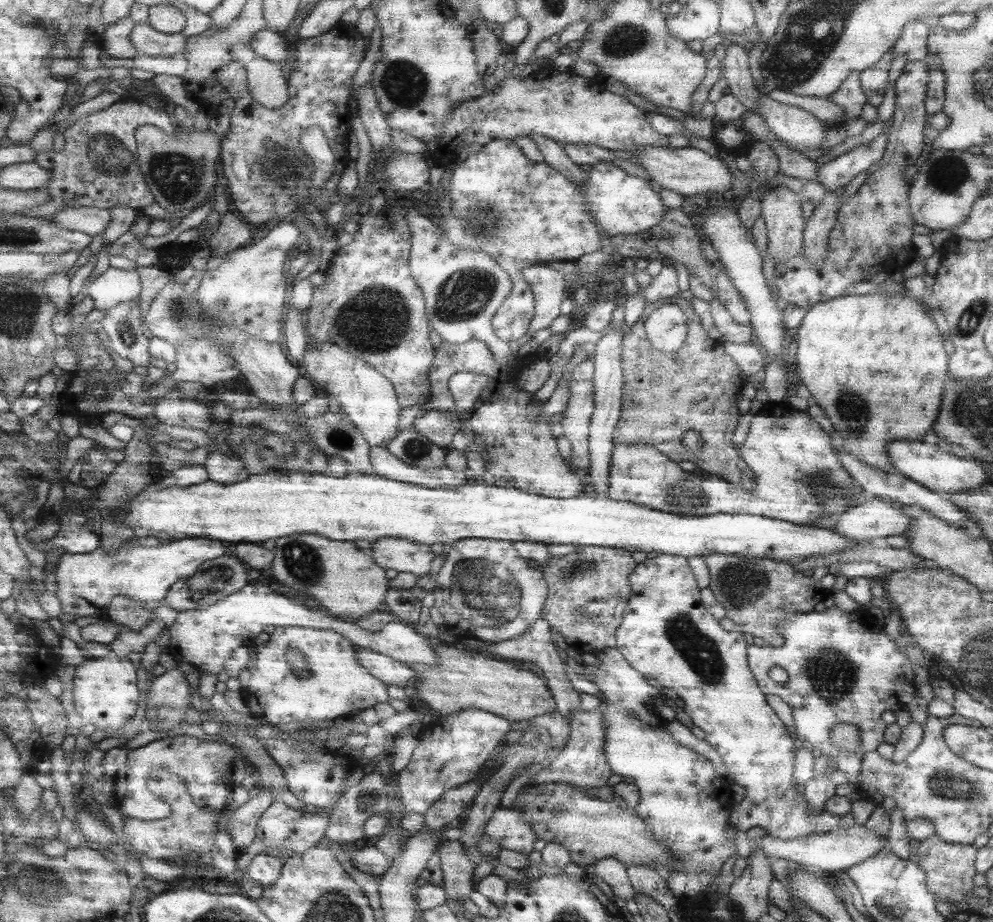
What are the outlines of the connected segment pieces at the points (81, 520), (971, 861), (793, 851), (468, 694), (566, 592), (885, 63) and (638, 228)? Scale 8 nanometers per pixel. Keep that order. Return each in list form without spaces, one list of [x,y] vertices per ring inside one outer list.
[[[69,511],[62,517],[62,527],[58,533],[47,542],[38,544],[42,552],[66,549],[68,553],[90,554],[103,546],[103,538],[86,525],[88,519],[84,513]]]
[[[935,834],[920,841],[916,854],[920,858],[918,866],[924,870],[926,885],[933,895],[946,898],[953,905],[964,900],[963,896],[974,888],[976,847],[972,845],[952,844],[944,842]]]
[[[856,823],[848,828],[838,826],[831,831],[814,832],[788,840],[774,838],[767,834],[752,841],[753,848],[765,850],[770,858],[786,859],[820,874],[852,868],[878,854],[885,845],[888,846],[886,837]]]
[[[437,642],[434,646],[440,663],[436,667],[424,667],[418,669],[418,681],[415,688],[418,690],[419,700],[427,702],[431,708],[438,710],[442,715],[456,714],[463,710],[483,710],[484,712],[497,713],[498,716],[505,717],[511,722],[522,722],[522,720],[532,721],[543,714],[551,714],[557,710],[555,700],[551,690],[542,678],[538,678],[530,670],[519,670],[512,663],[503,662],[502,660],[493,660],[490,657],[482,656],[475,652],[466,652],[458,650],[450,643]]]
[[[582,546],[577,552],[566,555],[552,555],[543,566],[539,566],[548,589],[543,609],[546,623],[556,628],[568,646],[586,658],[605,649],[615,648],[616,630],[620,627],[624,609],[632,595],[629,576],[636,565],[630,551],[605,550],[593,546]]]
[[[889,50],[872,68],[867,68],[859,73],[859,79],[863,93],[866,95],[867,104],[879,107],[884,98],[885,88],[888,81],[888,70],[893,60],[893,52]]]
[[[512,140],[491,141],[455,168],[448,188],[452,213],[442,215],[438,221],[450,244],[460,246],[460,250],[488,253],[512,277],[512,290],[492,320],[494,332],[500,340],[514,341],[524,336],[533,317],[535,296],[521,275],[523,268],[553,262],[575,262],[584,254],[600,251],[601,232],[612,237],[644,232],[656,226],[667,211],[661,196],[652,190],[650,181],[630,176],[613,163],[591,165],[587,174],[586,182],[578,186],[554,168],[530,161]]]

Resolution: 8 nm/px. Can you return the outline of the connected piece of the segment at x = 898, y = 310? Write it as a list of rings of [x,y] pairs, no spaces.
[[[904,288],[901,293],[888,297],[880,293],[840,295],[813,304],[792,335],[798,344],[795,360],[797,378],[810,391],[811,401],[826,412],[836,434],[842,438],[843,450],[872,468],[896,472],[889,461],[888,444],[896,440],[922,441],[926,434],[932,432],[940,410],[944,380],[948,378],[948,354],[944,352],[940,332],[928,318],[926,310]]]

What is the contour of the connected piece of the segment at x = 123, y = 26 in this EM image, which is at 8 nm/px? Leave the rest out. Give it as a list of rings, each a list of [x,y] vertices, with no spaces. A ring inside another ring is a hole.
[[[128,17],[107,28],[102,34],[102,44],[106,56],[135,59],[139,55],[139,50],[132,42],[132,33],[136,25],[137,22],[132,17]]]

